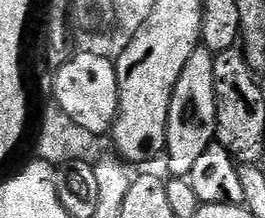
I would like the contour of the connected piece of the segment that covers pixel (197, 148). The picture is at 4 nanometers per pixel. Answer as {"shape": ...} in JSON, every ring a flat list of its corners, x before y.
{"shape":[[197,48,184,65,180,73,168,113,168,127,166,128,166,159,168,158,168,174,173,178,187,178,190,168,206,152,208,146,213,145,216,137,216,93,214,92,214,60,213,51]]}

